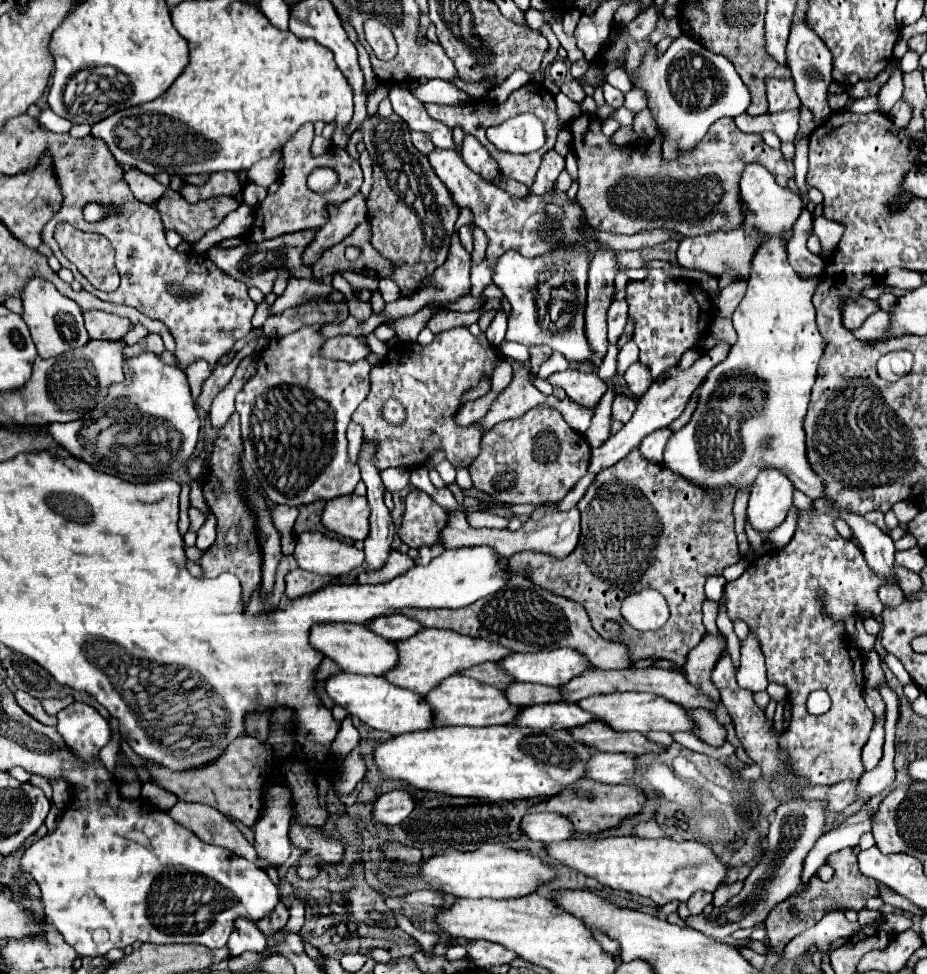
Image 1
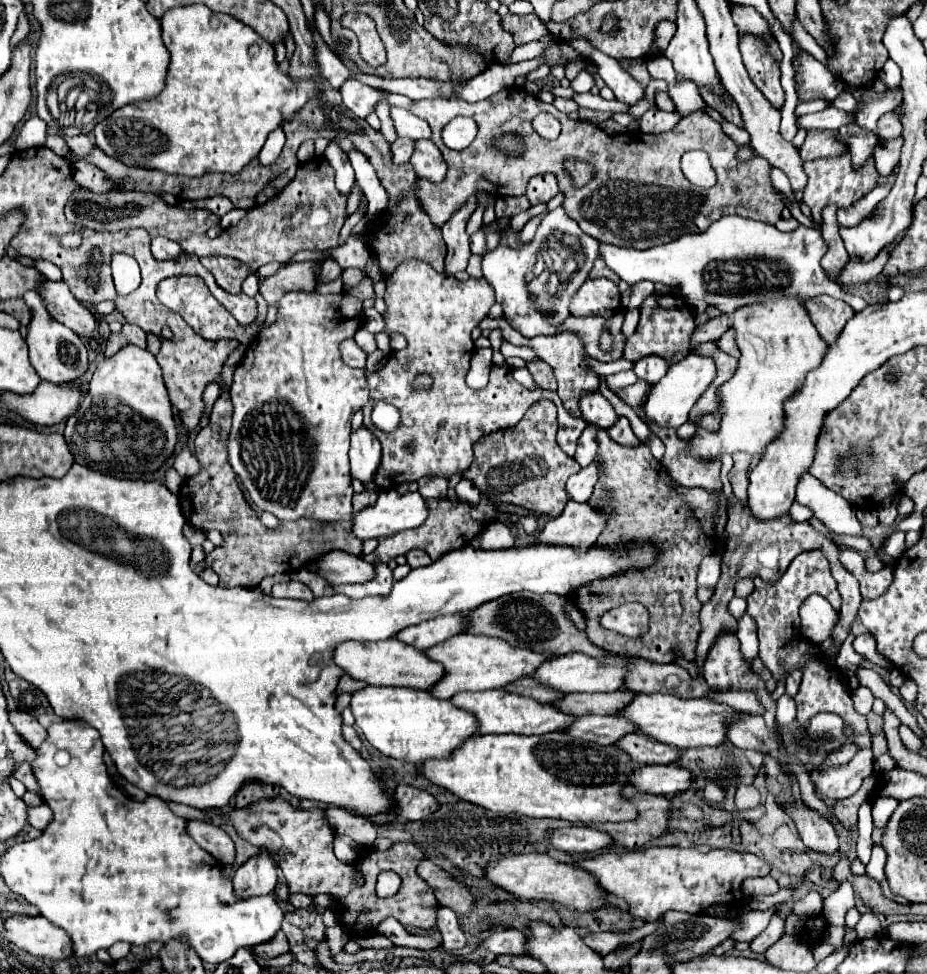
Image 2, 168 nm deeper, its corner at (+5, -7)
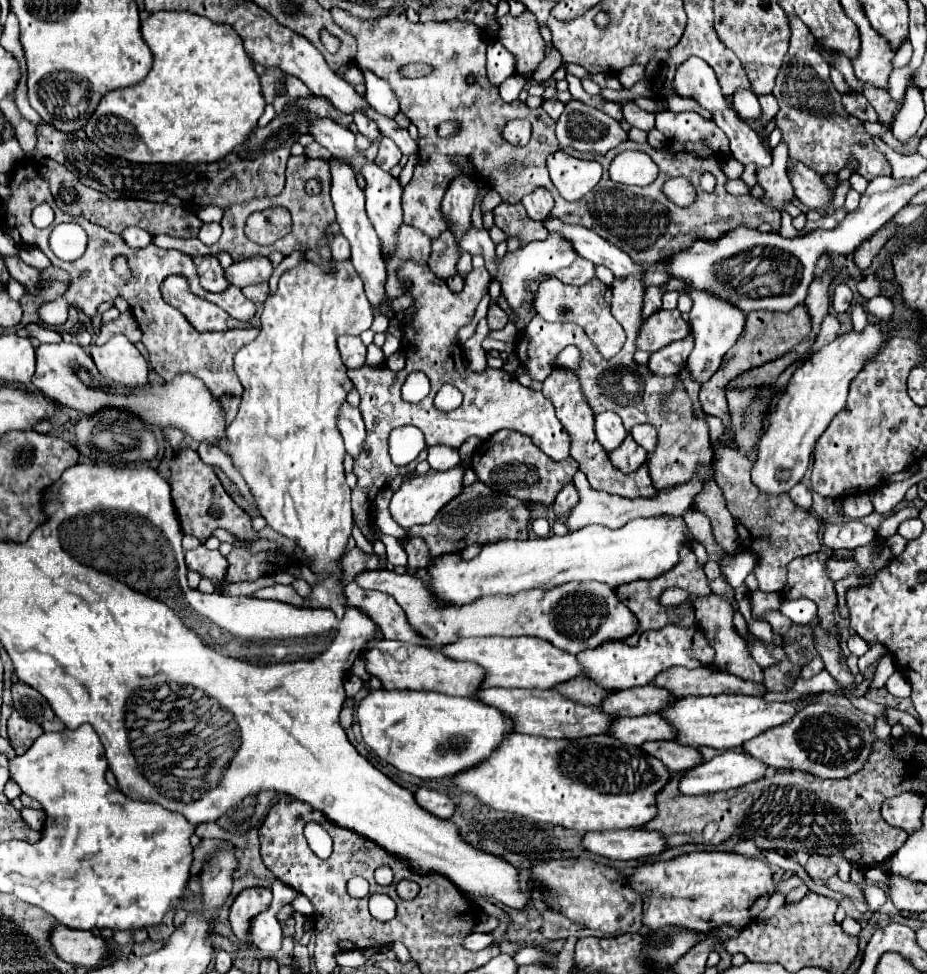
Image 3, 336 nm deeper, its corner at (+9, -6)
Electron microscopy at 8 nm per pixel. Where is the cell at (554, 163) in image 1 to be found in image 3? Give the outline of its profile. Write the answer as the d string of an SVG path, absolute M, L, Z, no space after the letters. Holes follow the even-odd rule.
M536 188L534 192L530 192L528 196L522 198L522 204L532 220L544 220L552 210L554 200L546 188Z

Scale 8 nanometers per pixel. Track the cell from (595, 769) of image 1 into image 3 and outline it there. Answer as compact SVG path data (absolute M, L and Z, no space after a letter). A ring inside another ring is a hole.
M726 750L724 754L702 762L690 770L680 772L678 790L686 796L714 794L722 790L732 790L754 782L766 774L766 764L744 754Z

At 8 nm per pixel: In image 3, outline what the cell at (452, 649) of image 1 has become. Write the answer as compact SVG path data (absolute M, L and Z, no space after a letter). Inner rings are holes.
M488 636L488 638L462 638L454 644L442 646L442 654L452 660L474 662L484 668L482 688L554 688L560 682L566 682L574 676L582 674L582 666L578 666L576 656L552 646L548 640L534 636Z

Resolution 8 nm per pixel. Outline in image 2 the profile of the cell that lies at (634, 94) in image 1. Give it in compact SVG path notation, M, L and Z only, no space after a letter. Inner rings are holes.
M662 21L662 23L658 25L658 29L656 29L656 31L658 31L658 33L656 33L656 37L658 37L658 47L656 47L656 51L664 51L664 49L668 47L670 39L674 37L676 25L674 25L674 23L670 23L670 21Z

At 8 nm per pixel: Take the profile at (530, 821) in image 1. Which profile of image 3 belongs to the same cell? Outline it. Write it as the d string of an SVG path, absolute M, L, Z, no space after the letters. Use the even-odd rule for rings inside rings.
M638 828L586 832L582 846L592 854L616 860L642 860L666 850L666 842L660 834Z

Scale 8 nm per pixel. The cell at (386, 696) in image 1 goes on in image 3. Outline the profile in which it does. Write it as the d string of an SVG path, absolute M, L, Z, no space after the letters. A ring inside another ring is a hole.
M376 690L376 692L370 692L366 698L360 700L358 708L358 724L360 724L360 730L362 730L362 738L364 742L388 764L396 766L398 770L402 772L408 772L412 776L418 776L418 778L450 778L462 770L468 770L468 766L474 766L474 762L482 762L482 758L486 758L486 754L490 754L490 750L494 750L494 746L498 746L498 742L506 736L506 732L512 732L512 722L510 718L506 718L502 712L498 712L496 708L490 708L478 700L472 700L472 698L456 698L456 696L446 696L446 694L440 694L440 692L412 692L412 690Z

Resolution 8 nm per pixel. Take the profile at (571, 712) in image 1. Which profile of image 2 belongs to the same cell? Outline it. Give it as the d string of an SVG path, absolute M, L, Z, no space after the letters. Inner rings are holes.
M584 715L584 717L578 717L566 733L580 737L584 741L614 745L614 743L618 743L618 739L622 739L624 735L634 733L634 731L638 731L638 727L634 727L634 723L630 723L630 719L622 719L622 717L614 717L614 715L610 715L610 717Z

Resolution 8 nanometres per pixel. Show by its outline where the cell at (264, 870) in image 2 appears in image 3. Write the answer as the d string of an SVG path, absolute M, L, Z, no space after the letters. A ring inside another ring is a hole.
M262 886L244 888L234 898L230 906L230 924L240 942L250 944L250 940L246 938L246 926L250 926L250 918L254 918L254 914L260 914L262 910L266 910L270 900L272 900L272 892Z

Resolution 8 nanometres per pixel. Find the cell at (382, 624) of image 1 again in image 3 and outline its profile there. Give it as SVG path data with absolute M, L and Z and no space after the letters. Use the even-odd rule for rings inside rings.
M362 570L354 582L360 588L380 590L392 594L404 608L408 624L428 642L444 646L470 636L538 636L550 640L554 646L578 654L580 650L596 648L606 640L620 640L636 632L638 620L634 614L618 602L610 586L598 582L568 582L554 590L528 590L512 596L490 596L478 598L466 606L438 606L424 588L426 582L410 576L396 574L390 570Z

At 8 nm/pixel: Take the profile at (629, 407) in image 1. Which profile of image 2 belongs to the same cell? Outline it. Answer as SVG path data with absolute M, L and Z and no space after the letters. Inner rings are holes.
M620 417L618 423L608 429L608 435L612 437L612 441L616 441L620 445L626 445L626 447L640 445L640 439L634 435L634 431L632 431L632 427L630 427L626 417Z

